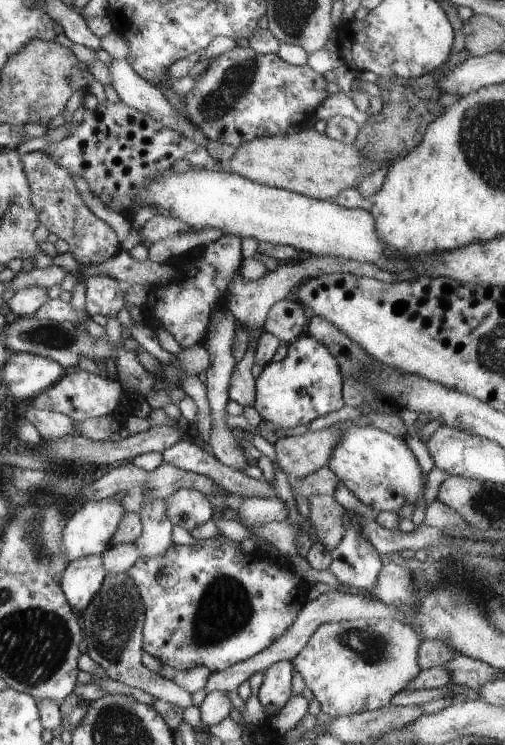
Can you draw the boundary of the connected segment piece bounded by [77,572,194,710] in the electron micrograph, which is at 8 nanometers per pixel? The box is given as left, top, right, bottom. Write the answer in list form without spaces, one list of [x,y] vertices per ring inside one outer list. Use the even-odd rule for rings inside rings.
[[[128,572],[106,574],[98,594],[92,598],[88,608],[77,614],[81,623],[84,640],[87,641],[87,654],[95,664],[98,664],[106,674],[126,686],[144,690],[144,692],[180,706],[182,710],[190,708],[192,702],[191,691],[184,690],[175,682],[165,679],[148,670],[142,663],[143,654],[143,624],[145,610],[136,584],[130,580]]]

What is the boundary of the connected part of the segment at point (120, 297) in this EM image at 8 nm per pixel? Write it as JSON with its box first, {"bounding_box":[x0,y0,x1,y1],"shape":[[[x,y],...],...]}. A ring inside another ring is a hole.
{"bounding_box":[85,276,125,319],"shape":[[[88,276],[86,283],[85,310],[90,317],[102,314],[108,319],[116,318],[116,314],[125,306],[124,293],[120,282],[110,276]]]}

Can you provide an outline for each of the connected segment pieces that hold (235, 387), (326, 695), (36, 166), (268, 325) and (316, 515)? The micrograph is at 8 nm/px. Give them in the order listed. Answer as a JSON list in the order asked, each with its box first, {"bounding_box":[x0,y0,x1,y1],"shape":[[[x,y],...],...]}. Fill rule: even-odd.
[{"bounding_box":[228,336,258,407],"shape":[[[252,336],[244,358],[234,366],[232,378],[230,378],[228,398],[238,402],[243,407],[252,406],[254,400],[256,400],[255,378],[250,372],[252,366],[254,366],[256,344],[258,344],[258,338]]]},{"bounding_box":[291,620,422,718],"shape":[[[340,620],[321,624],[307,640],[303,650],[291,661],[300,672],[300,679],[320,702],[322,712],[338,718],[388,706],[395,694],[408,688],[408,682],[422,670],[418,664],[418,649],[421,642],[421,636],[412,630],[412,627],[397,620]]]},{"bounding_box":[21,151,120,263],"shape":[[[34,151],[21,156],[24,174],[30,186],[32,206],[36,210],[39,224],[69,244],[69,251],[79,263],[101,263],[120,250],[118,234],[104,220],[90,210],[71,178],[56,160],[44,151]]]},{"bounding_box":[263,299,310,344],"shape":[[[282,299],[268,311],[263,328],[282,344],[289,344],[308,334],[310,314],[298,300]]]},{"bounding_box":[309,495,345,550],"shape":[[[314,495],[309,500],[310,521],[315,528],[317,540],[328,550],[334,550],[345,532],[345,508],[333,497]]]}]

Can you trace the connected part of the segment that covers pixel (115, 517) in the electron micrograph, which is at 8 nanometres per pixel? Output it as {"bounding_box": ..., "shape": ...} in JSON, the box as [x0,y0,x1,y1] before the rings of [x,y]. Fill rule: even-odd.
{"bounding_box":[62,496,126,564],"shape":[[[110,496],[106,500],[88,500],[82,502],[76,510],[73,510],[62,530],[62,552],[64,560],[70,564],[72,560],[78,560],[82,556],[94,556],[102,554],[111,545],[112,536],[118,528],[118,524],[126,512],[122,499],[115,499]]]}

